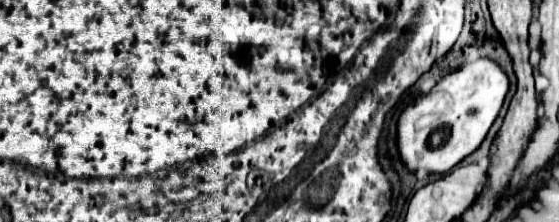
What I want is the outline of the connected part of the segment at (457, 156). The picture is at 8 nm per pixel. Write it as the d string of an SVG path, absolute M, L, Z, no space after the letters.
M479 58L439 80L427 94L407 106L397 124L397 144L407 168L445 174L475 152L495 122L509 92L509 76L491 58Z

